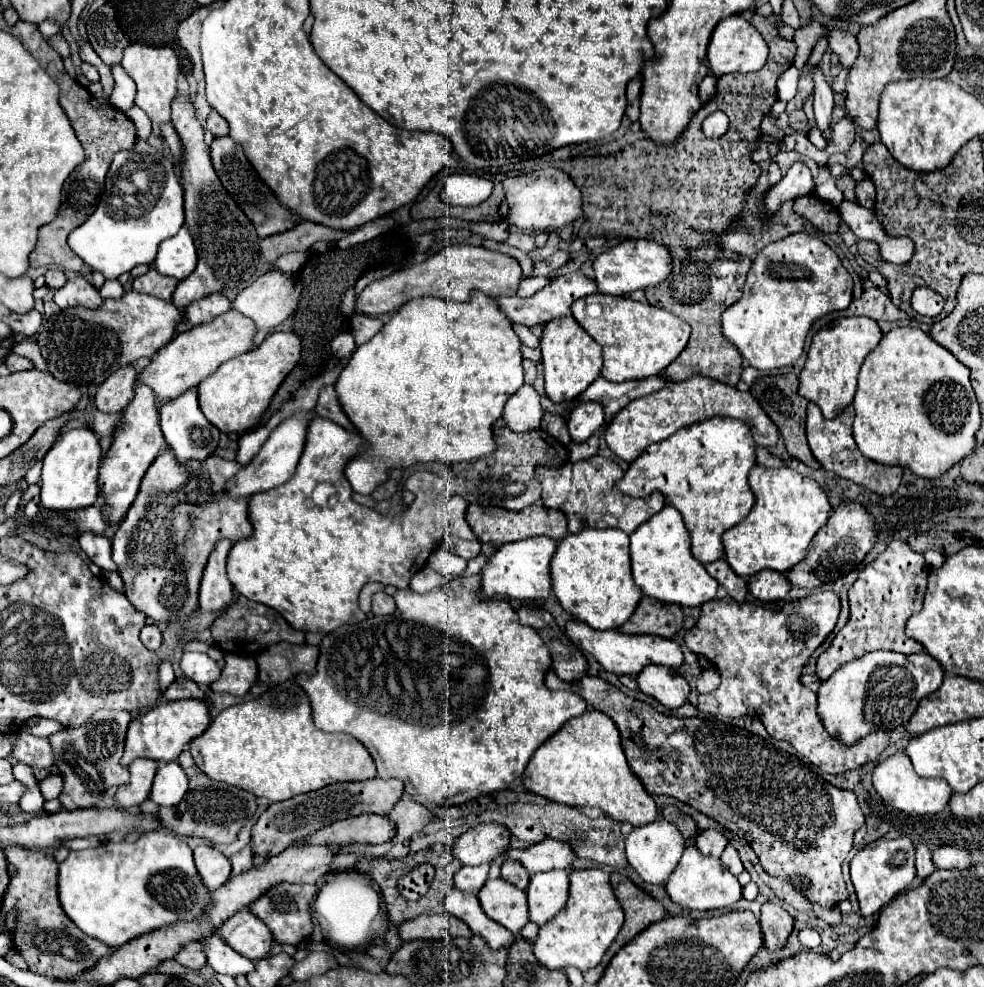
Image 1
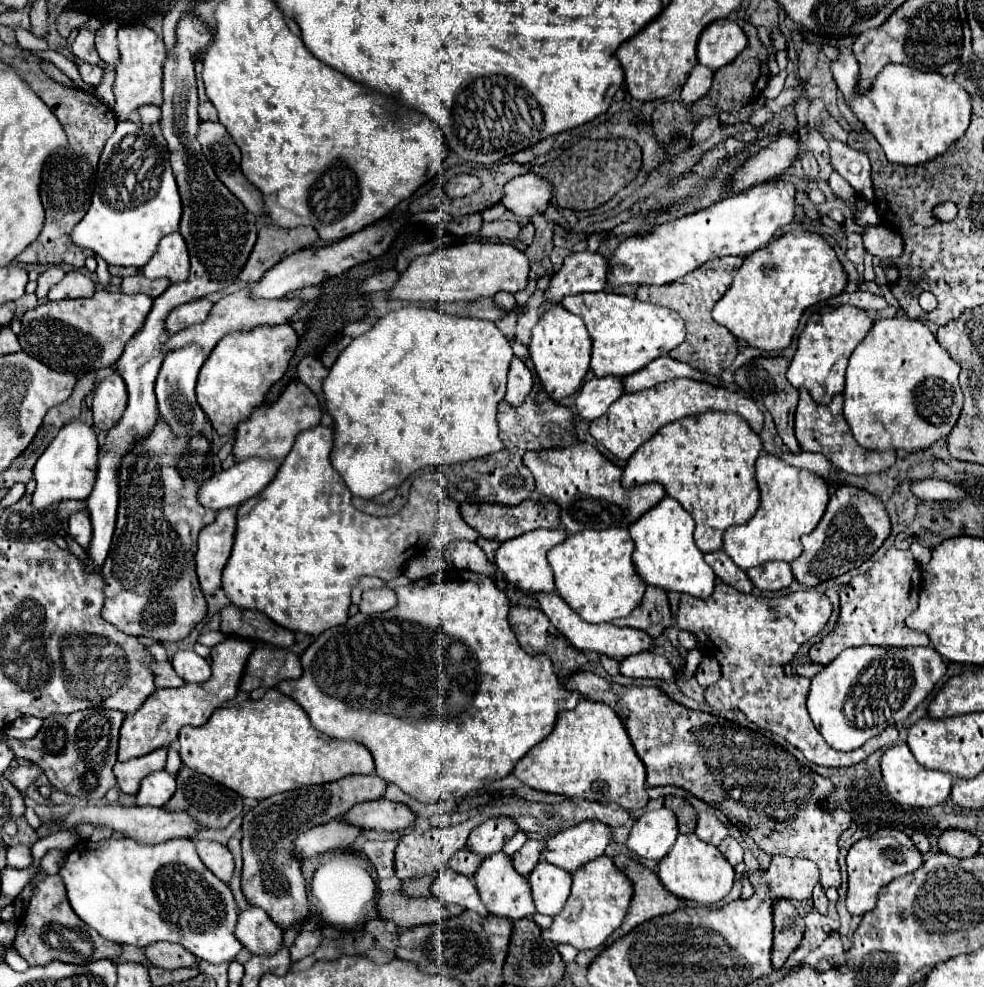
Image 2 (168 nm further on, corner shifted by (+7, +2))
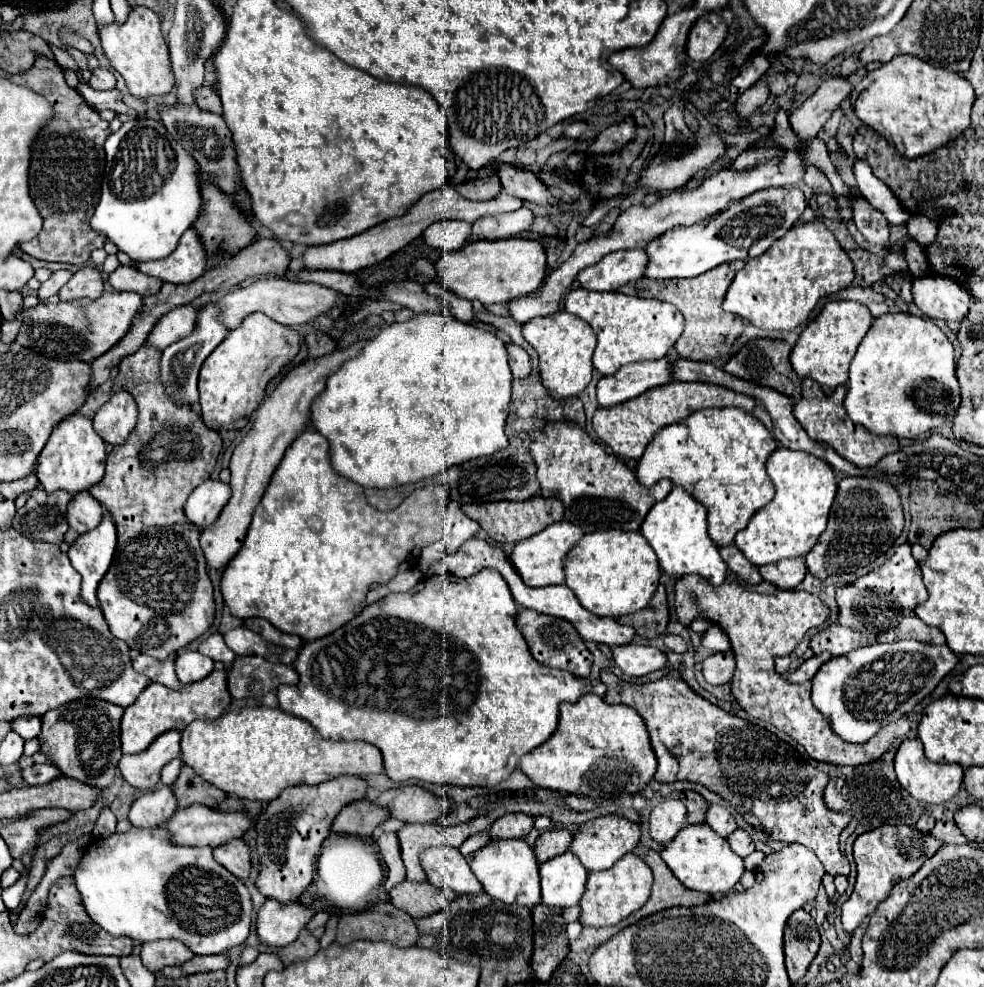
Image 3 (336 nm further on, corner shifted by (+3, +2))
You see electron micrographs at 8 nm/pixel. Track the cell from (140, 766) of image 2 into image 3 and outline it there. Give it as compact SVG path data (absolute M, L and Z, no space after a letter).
M169 730L155 738L153 746L139 754L123 756L119 760L119 770L123 778L139 790L151 790L159 784L159 774L165 764L179 756L181 732Z

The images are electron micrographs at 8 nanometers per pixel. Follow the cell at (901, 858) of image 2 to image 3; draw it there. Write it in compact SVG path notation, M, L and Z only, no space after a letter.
M879 826L875 830L863 832L855 844L853 844L853 856L855 856L855 864L857 864L857 882L853 888L853 894L849 896L849 900L841 906L841 926L847 934L853 934L863 920L871 914L873 908L877 908L879 902L883 902L891 888L913 876L927 858L931 858L939 848L943 846L941 840L937 840L933 834L929 832L919 832L917 828L909 828L909 826Z

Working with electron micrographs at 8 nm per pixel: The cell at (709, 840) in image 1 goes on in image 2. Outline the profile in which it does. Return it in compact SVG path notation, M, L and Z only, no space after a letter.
M701 812L697 816L697 826L695 826L695 834L697 838L701 838L703 842L709 842L713 846L719 846L721 840L727 836L727 826L717 820L717 816Z

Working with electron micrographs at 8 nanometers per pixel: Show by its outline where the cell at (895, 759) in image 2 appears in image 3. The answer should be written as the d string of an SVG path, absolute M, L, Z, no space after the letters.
M919 738L913 740L903 740L897 754L895 754L895 772L897 778L901 782L901 786L919 802L925 804L943 804L947 800L951 800L963 782L963 766L959 764L937 764L931 762L925 752L923 752L923 744Z

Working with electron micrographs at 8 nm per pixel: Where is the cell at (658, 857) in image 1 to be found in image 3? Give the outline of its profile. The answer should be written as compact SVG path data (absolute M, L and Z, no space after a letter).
M677 798L659 802L649 814L649 832L653 840L667 846L675 834L685 826L685 804Z

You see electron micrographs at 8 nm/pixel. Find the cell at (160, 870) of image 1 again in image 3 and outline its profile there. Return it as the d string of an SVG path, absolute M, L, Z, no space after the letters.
M131 828L109 840L101 838L85 850L75 882L91 920L111 936L129 936L139 942L175 938L201 956L223 954L243 944L253 910L247 886L215 862L211 846L177 846L169 838L165 828Z

